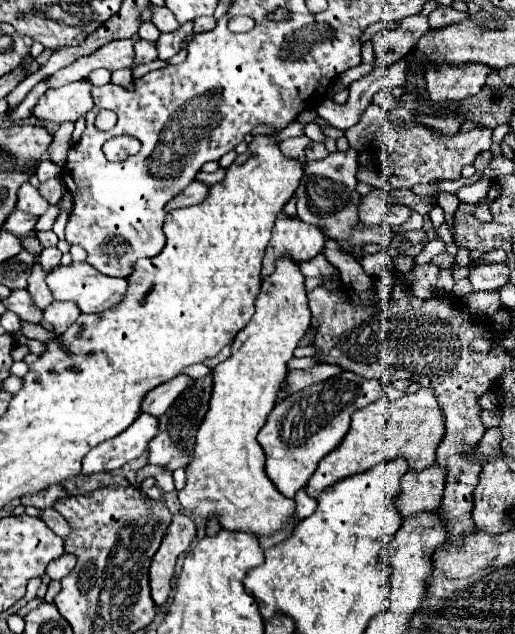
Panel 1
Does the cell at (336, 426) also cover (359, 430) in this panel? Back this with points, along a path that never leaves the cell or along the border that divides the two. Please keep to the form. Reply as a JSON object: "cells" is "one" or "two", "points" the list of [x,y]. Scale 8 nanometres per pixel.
{"cells":"two","points":[[321,463],[322,459],[325,459],[342,444],[344,437],[346,437],[350,430],[351,416],[356,411],[382,398]]}

